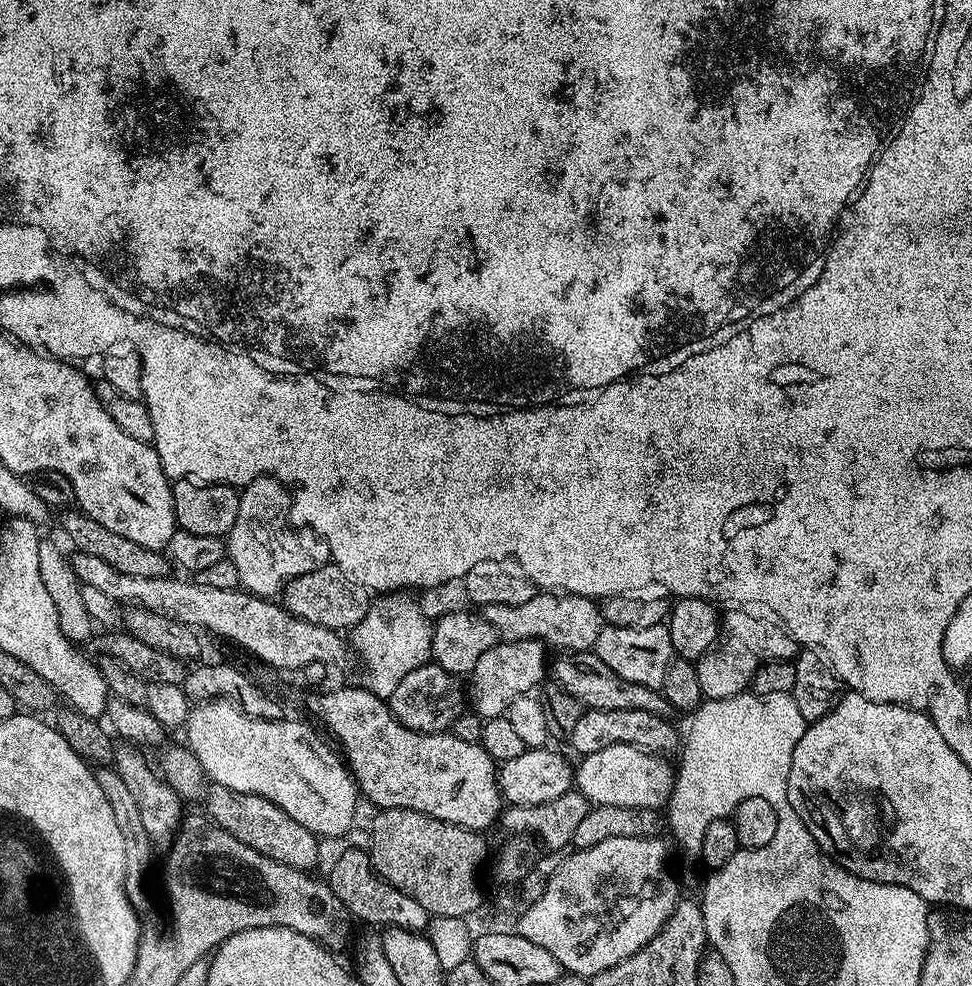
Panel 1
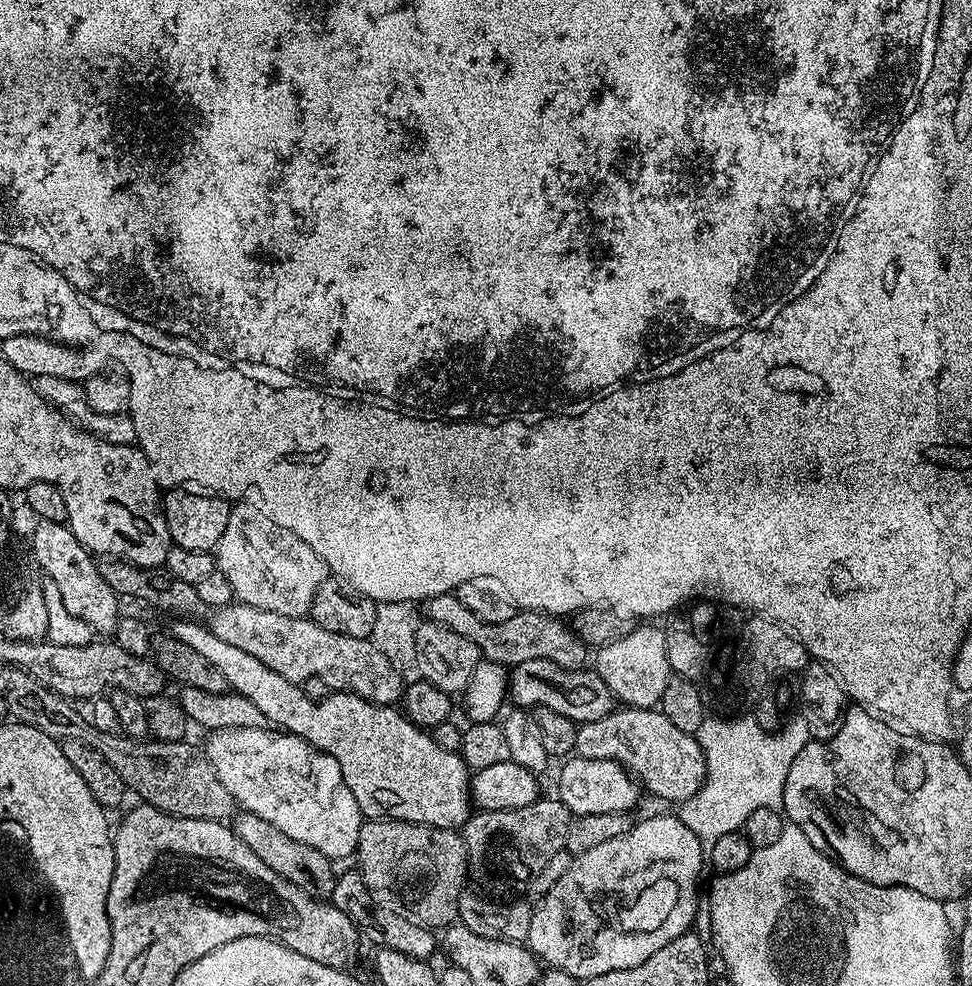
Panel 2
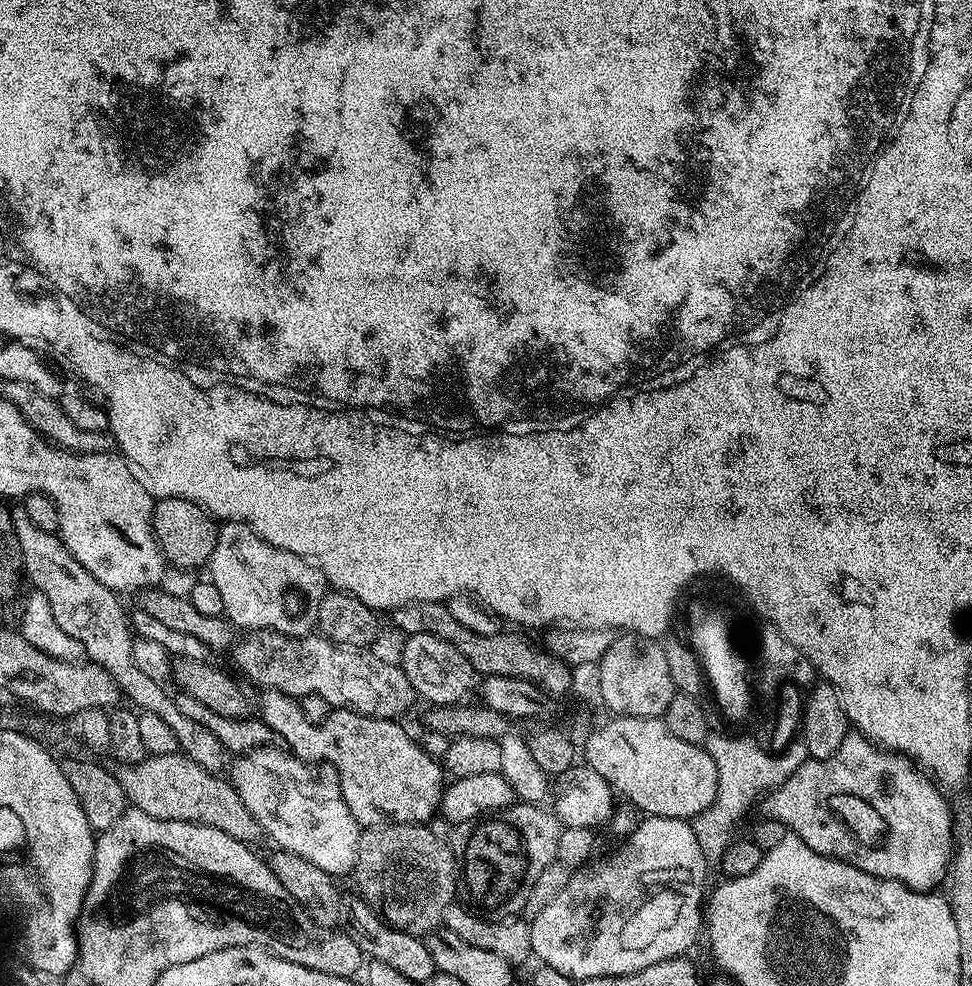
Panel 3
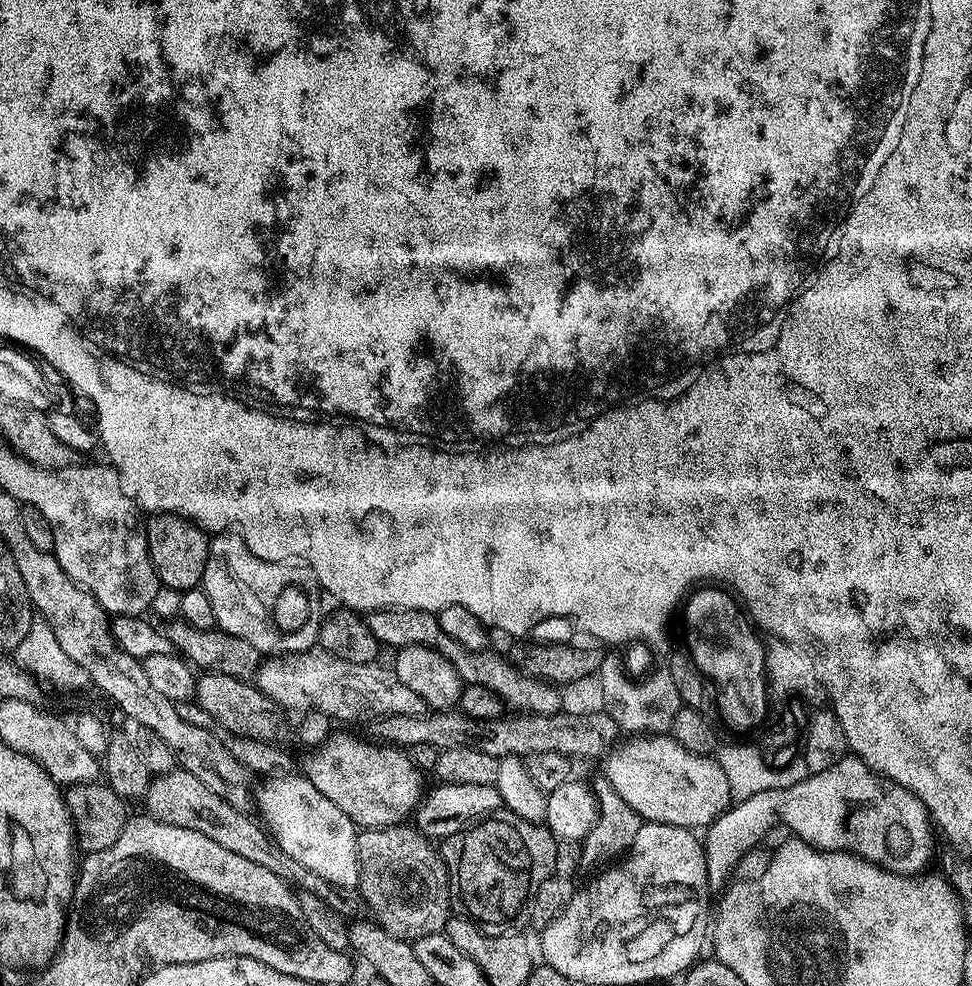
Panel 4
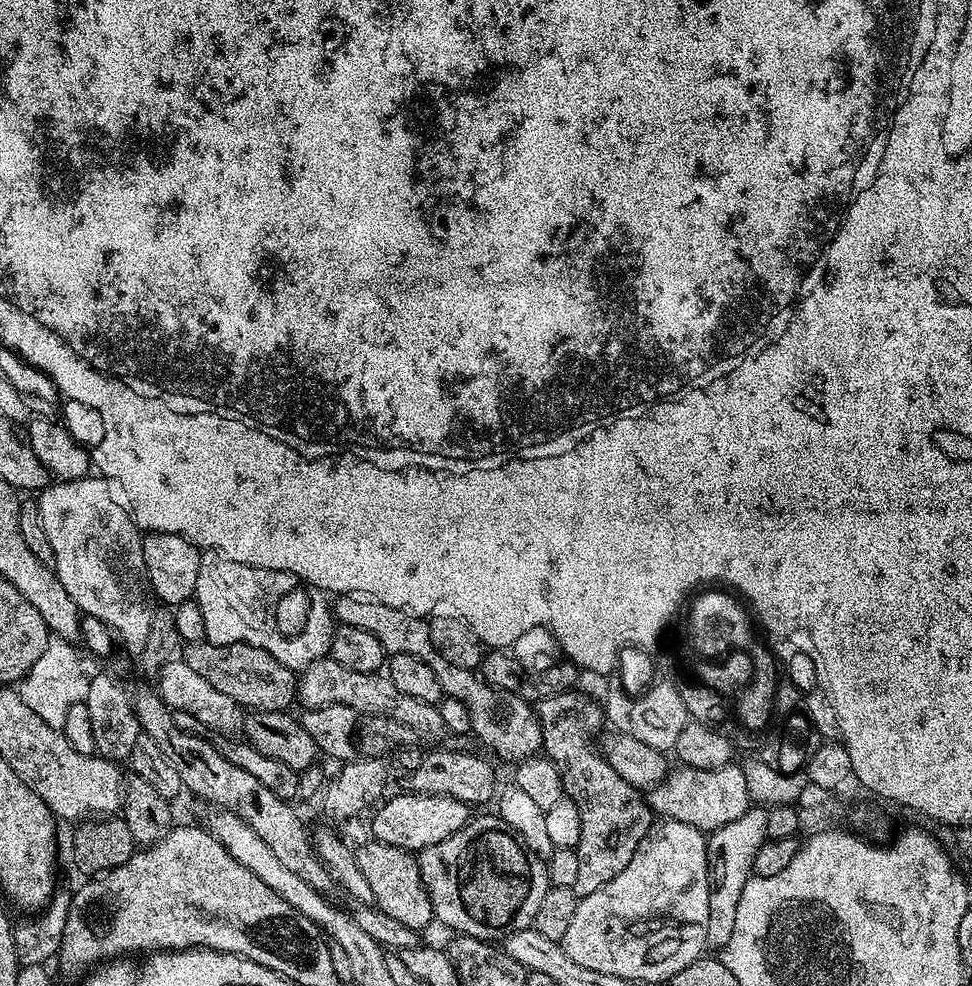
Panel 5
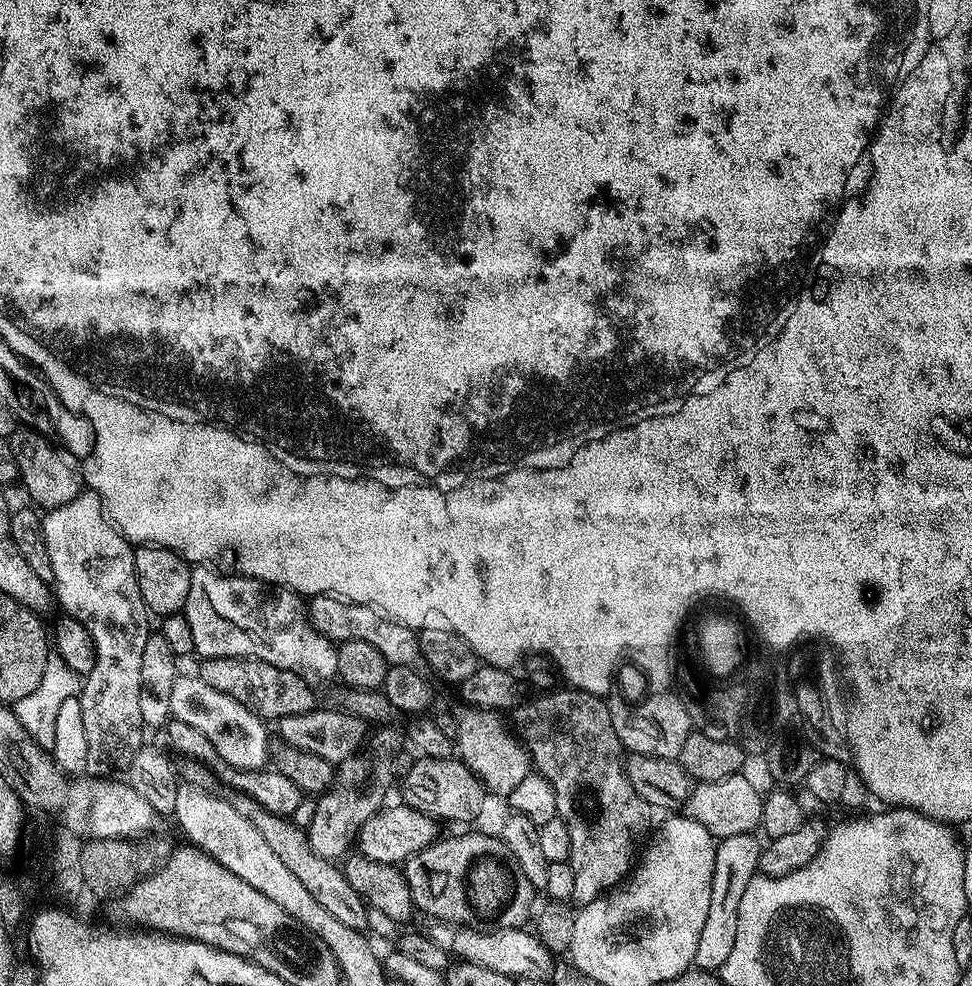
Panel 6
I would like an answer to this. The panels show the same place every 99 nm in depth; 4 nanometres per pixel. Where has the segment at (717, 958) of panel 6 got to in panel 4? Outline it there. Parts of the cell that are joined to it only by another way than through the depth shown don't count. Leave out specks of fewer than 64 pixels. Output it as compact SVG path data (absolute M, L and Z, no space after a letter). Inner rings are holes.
M849 754L830 770L813 772L794 786L762 790L758 794L737 799L713 824L709 824L702 836L709 893L723 893L730 883L730 874L736 871L736 863L751 848L763 845L766 833L779 824L790 826L792 835L797 840L804 840L825 852L854 852L864 860L891 872L910 874L919 871L932 856L934 825L921 800L894 781L877 776L866 766L866 762Z

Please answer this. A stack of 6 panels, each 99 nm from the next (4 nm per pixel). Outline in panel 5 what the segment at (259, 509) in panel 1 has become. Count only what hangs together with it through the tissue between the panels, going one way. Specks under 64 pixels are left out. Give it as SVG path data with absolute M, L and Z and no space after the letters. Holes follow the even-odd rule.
M208 550L200 558L194 599L202 610L207 643L258 646L293 670L309 668L331 653L334 612L329 597L323 588L313 588L289 572L246 566L225 552Z

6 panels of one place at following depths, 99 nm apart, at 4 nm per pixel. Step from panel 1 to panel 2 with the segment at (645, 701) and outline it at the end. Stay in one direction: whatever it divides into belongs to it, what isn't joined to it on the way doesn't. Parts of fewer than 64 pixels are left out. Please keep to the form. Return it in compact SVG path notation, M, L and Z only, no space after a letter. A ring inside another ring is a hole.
M530 658L530 662L518 662L511 665L508 677L508 696L517 709L531 710L534 708L549 708L566 718L570 718L576 725L586 722L598 722L598 718L606 718L606 714L616 711L618 701L611 690L602 682L602 678L591 667L563 668L546 658Z

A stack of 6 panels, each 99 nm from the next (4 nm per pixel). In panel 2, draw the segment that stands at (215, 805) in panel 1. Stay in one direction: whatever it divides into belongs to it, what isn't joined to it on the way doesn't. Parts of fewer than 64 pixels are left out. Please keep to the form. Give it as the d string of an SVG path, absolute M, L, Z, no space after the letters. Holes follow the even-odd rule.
M245 810L235 813L230 827L242 842L246 842L246 846L250 846L250 850L254 850L254 854L258 854L258 858L262 858L262 862L266 862L266 866L270 866L270 870L274 870L274 874L286 878L286 882L298 886L298 890L306 890L306 894L317 898L331 897L338 872L332 869L333 861L326 854L305 842L295 841L273 823Z

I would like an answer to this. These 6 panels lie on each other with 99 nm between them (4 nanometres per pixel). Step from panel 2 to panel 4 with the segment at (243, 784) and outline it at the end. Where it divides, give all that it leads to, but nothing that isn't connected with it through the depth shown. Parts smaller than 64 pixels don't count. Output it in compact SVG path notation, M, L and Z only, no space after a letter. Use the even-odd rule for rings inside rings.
M294 774L289 778L275 779L269 786L264 798L259 799L265 825L271 829L271 835L280 848L285 850L295 861L310 869L314 874L324 878L332 885L355 888L360 882L360 859L357 856L358 829L353 820L342 814L338 806L330 801L311 783L306 776Z

